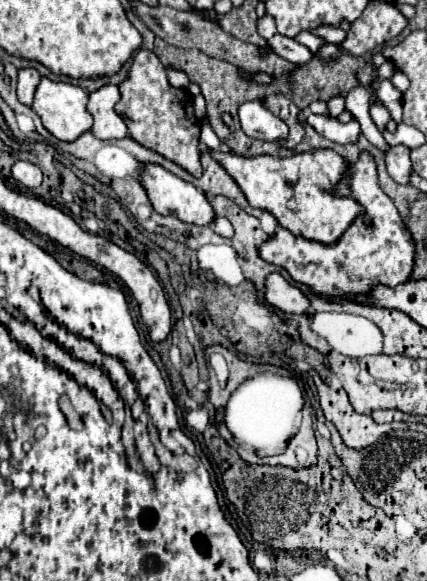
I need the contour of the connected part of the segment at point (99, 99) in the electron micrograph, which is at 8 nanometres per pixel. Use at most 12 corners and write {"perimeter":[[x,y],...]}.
{"perimeter":[[118,86],[90,94],[86,110],[100,140],[126,138],[128,128],[114,112]]}

